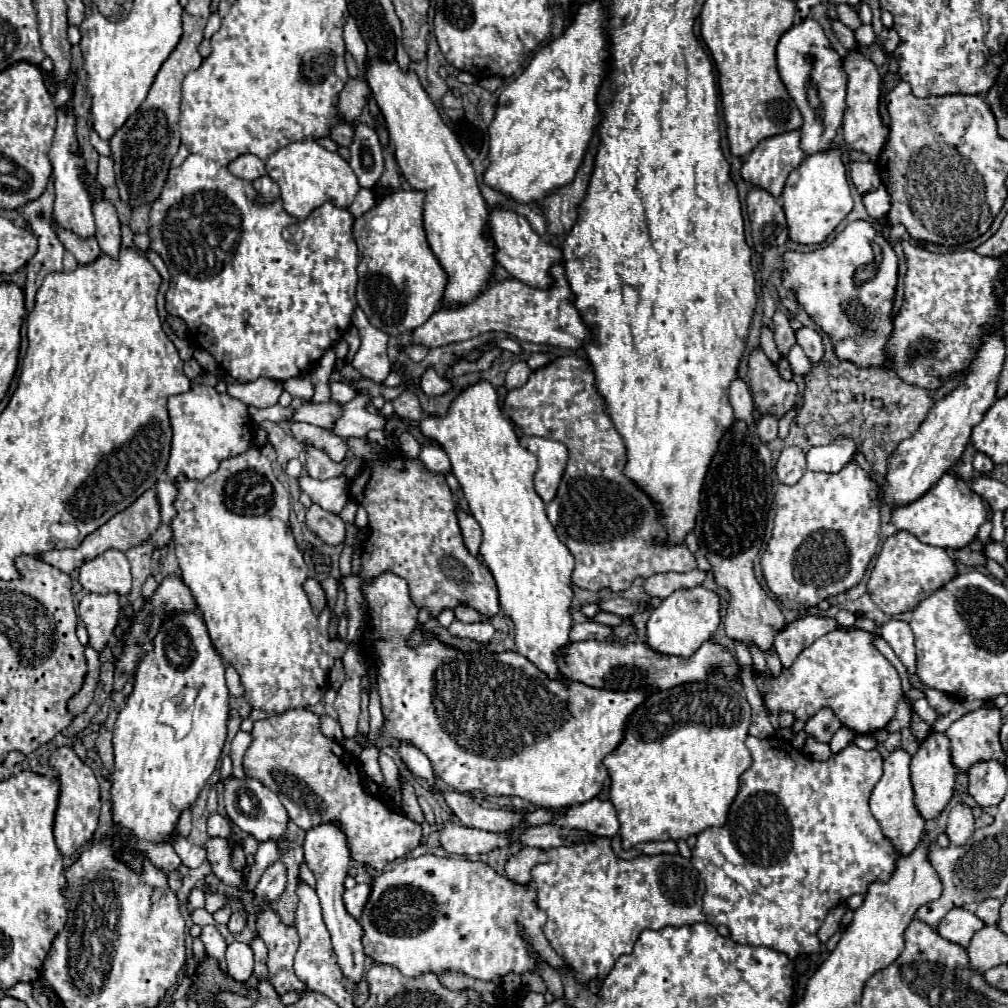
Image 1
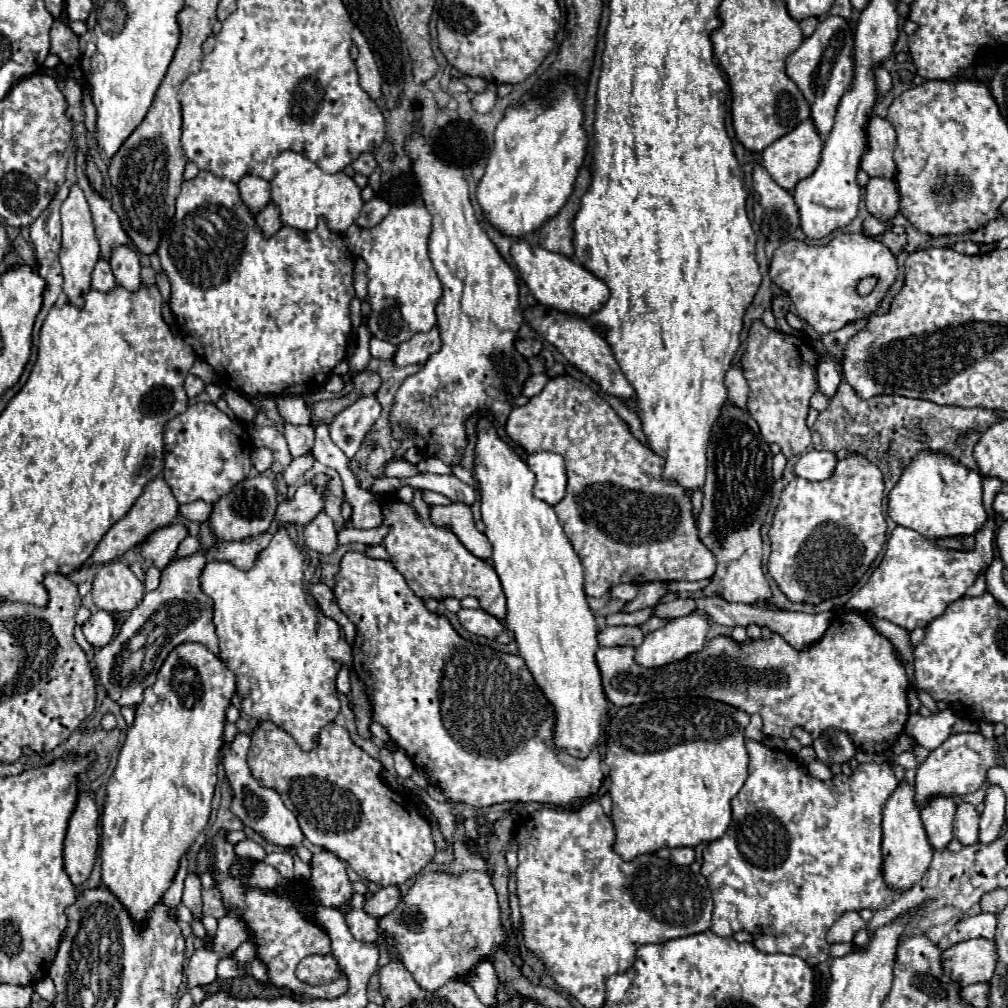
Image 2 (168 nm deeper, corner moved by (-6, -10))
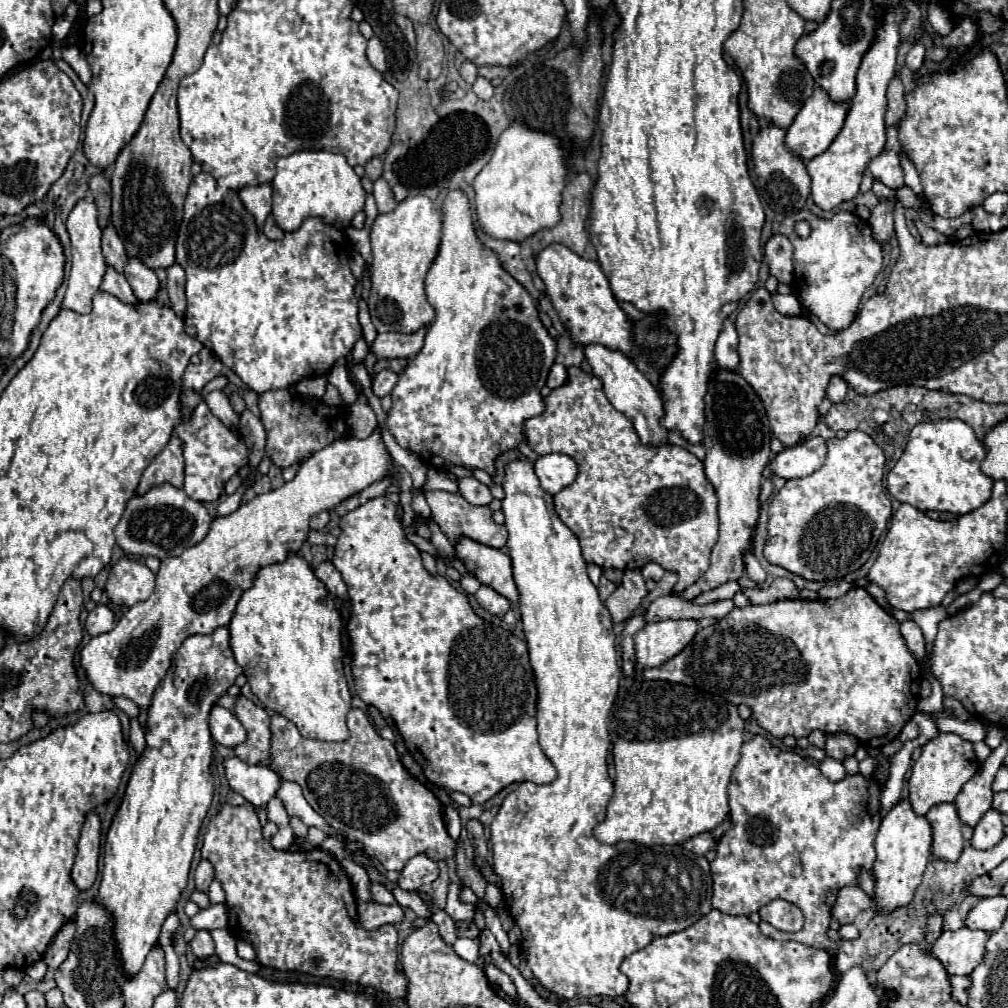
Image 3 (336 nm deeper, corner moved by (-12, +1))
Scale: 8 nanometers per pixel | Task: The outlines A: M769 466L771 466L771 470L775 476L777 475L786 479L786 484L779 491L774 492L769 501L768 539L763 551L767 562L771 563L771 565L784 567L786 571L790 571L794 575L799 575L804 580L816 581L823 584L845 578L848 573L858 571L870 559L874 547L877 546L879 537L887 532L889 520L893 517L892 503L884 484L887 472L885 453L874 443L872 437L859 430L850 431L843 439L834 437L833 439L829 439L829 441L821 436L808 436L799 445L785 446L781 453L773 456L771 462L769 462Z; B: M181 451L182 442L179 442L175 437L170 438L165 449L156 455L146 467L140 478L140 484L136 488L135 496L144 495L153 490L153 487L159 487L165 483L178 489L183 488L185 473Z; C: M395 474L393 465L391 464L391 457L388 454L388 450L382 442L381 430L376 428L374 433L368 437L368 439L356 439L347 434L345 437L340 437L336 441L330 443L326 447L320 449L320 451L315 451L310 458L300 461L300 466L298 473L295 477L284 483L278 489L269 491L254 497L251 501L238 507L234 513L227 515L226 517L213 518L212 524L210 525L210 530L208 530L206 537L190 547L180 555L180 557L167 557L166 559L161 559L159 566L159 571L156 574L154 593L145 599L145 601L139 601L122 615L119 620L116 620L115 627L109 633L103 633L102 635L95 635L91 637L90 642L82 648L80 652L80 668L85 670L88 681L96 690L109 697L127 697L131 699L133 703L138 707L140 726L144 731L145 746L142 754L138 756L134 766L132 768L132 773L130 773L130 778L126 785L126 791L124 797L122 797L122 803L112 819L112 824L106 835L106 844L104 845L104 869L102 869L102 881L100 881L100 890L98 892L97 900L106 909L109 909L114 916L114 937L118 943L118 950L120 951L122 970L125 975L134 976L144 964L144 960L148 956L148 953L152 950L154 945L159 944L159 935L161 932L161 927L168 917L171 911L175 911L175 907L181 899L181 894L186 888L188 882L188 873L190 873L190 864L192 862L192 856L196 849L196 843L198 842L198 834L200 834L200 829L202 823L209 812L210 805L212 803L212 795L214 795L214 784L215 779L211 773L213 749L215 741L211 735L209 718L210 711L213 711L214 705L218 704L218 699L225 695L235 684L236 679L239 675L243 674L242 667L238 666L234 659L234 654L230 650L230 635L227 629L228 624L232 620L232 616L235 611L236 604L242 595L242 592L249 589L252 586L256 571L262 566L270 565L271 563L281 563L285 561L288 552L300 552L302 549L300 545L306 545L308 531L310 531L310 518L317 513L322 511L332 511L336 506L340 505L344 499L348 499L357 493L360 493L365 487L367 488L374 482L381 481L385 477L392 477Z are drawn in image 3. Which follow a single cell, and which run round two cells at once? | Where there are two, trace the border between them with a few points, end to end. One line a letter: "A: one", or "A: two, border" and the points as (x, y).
A: two, border (827, 441), (825, 459), (814, 472), (786, 480)
B: one
C: two, border (226, 626), (206, 634), (190, 634), (175, 650), (167, 671), (151, 694), (143, 730)

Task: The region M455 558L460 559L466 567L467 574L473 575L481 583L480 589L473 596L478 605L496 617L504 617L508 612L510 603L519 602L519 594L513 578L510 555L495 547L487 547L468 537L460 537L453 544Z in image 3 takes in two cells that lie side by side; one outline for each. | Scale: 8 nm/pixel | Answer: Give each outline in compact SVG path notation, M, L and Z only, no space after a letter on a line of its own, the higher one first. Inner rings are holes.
M468 537L457 539L453 548L453 556L464 563L467 574L506 597L510 603L519 602L510 555Z
M481 585L480 589L478 589L473 596L482 609L488 613L492 613L492 615L496 615L496 617L504 617L506 612L511 609L510 601L508 601L506 597L502 597L502 595L494 591L494 589L487 587L487 585Z

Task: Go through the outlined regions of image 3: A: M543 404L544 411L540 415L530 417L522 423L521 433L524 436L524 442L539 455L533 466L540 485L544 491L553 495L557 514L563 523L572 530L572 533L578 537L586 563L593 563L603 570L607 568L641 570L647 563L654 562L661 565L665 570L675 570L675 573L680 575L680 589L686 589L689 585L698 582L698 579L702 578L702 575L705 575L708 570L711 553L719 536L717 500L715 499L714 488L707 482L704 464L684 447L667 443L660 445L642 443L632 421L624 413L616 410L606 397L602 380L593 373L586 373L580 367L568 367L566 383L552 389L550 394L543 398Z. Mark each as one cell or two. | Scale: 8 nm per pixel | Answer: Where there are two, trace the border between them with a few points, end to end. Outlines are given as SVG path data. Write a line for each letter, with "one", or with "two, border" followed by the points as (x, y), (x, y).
A: two, border (539, 455), (563, 452), (576, 464), (573, 482), (553, 496)

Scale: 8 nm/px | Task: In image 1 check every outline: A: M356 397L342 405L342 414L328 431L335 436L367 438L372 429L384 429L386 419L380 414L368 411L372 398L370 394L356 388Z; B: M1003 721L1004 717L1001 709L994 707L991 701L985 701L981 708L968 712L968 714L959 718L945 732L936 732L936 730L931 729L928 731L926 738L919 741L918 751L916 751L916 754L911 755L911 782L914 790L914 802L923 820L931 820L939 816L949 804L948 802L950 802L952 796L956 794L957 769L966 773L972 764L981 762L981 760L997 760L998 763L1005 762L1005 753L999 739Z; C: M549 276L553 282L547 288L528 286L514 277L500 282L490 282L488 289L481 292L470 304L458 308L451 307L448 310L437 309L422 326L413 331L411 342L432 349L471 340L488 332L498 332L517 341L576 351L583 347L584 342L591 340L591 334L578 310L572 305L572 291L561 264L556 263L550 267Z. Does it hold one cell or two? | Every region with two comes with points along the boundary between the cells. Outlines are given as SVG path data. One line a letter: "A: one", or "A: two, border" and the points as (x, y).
A: one
B: two, border (944, 733), (947, 735), (951, 748), (951, 762), (957, 768)
C: one

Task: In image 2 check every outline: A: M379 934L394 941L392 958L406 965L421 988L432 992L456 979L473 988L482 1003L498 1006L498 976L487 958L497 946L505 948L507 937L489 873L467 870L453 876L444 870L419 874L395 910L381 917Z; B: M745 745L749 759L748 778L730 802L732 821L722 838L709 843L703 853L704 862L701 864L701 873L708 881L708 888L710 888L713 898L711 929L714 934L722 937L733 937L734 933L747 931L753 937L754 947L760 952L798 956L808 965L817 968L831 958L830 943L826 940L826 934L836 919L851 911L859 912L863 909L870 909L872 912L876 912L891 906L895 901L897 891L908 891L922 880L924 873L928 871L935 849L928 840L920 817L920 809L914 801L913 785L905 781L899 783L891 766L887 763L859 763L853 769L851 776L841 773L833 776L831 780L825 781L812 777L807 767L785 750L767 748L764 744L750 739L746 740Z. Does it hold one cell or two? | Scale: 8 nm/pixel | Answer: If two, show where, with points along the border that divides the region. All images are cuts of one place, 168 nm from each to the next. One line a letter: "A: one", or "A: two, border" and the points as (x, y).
A: two, border (487, 959), (481, 960), (463, 980)
B: two, border (899, 783), (883, 805), (880, 845), (883, 881), (896, 891)

